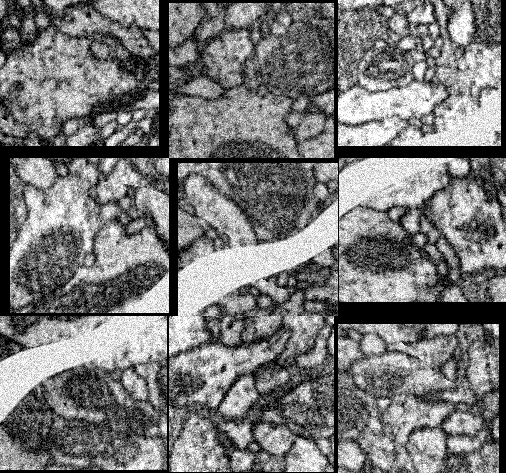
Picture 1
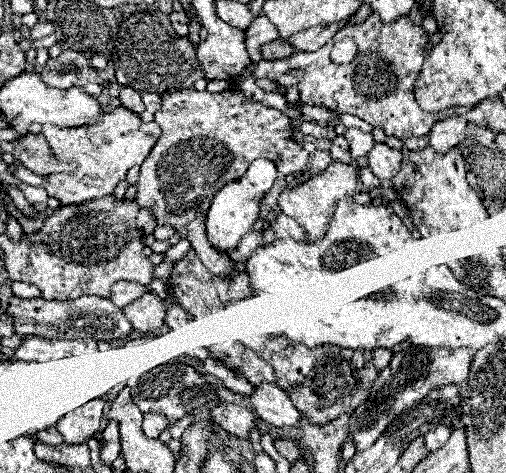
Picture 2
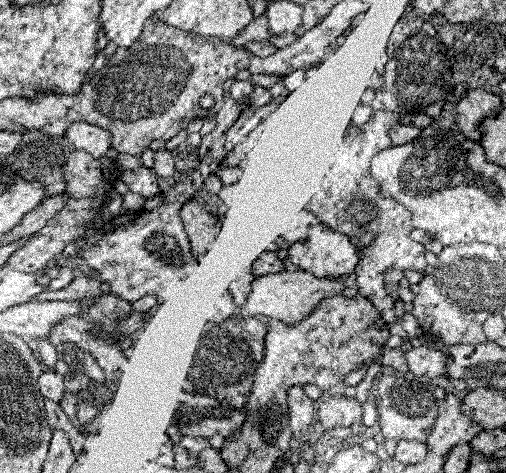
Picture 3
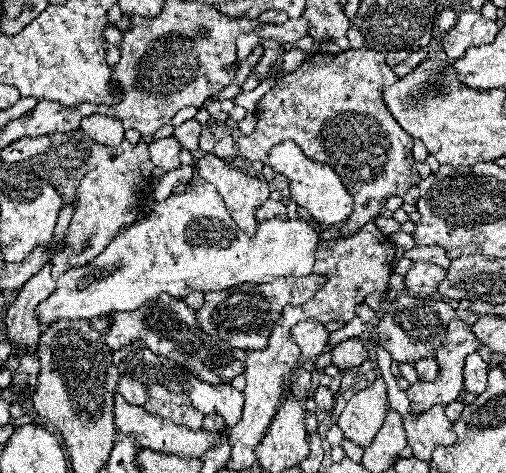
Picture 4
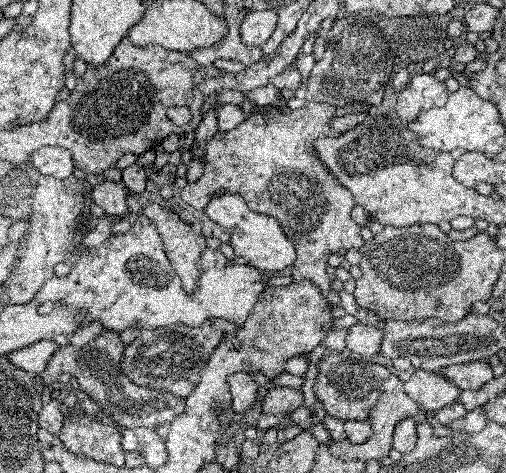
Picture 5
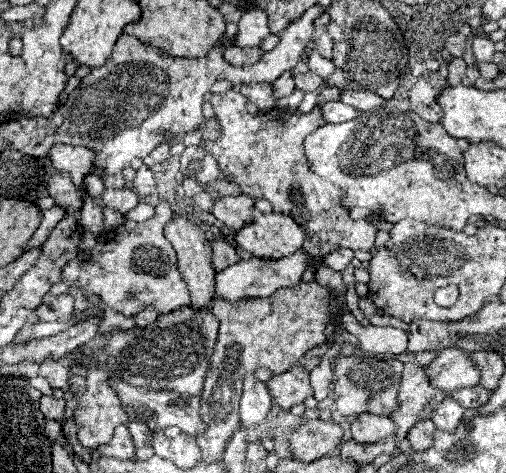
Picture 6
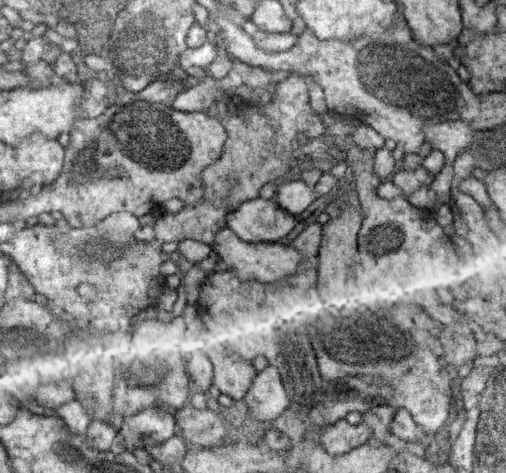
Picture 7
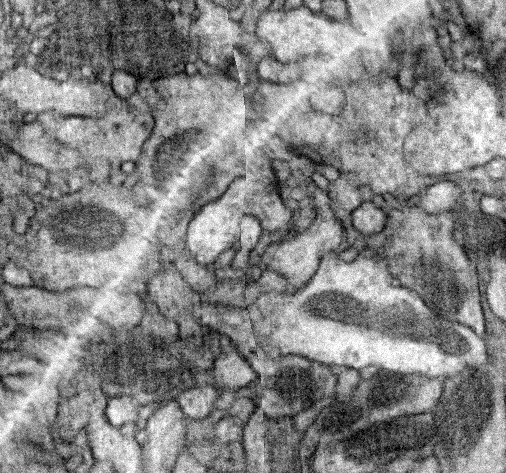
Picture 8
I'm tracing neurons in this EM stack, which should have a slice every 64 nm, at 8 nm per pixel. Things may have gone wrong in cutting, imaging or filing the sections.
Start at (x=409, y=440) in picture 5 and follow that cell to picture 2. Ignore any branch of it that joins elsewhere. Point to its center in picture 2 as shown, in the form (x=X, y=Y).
(x=110, y=450)

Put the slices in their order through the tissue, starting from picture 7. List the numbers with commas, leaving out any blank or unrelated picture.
7, 6, 3, 5, 4, 2, 8, 1

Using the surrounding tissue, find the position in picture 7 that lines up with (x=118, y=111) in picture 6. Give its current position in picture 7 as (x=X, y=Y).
(x=407, y=89)

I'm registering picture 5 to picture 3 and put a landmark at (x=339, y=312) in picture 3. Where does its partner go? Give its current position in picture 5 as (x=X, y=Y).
(x=286, y=301)

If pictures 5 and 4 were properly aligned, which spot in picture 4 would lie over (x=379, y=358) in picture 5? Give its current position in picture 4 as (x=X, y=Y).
(x=448, y=298)

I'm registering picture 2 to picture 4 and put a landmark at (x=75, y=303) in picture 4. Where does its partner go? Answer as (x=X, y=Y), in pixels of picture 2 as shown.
(x=494, y=335)

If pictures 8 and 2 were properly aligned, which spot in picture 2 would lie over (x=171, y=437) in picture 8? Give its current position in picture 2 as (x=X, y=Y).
(x=207, y=449)

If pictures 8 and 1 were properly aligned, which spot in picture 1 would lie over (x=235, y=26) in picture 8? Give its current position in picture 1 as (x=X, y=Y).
(x=223, y=12)

